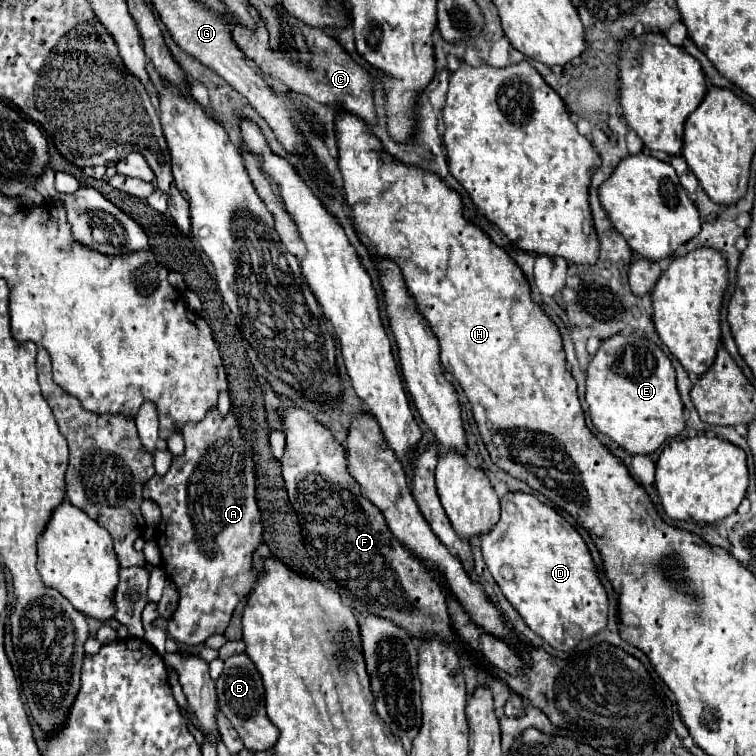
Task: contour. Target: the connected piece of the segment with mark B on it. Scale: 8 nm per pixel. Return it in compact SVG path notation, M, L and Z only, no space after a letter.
M236 654L226 660L222 676L216 680L216 694L218 694L218 706L226 714L226 718L232 722L236 732L240 734L244 746L250 752L266 752L274 748L278 740L278 728L270 724L266 716L266 702L264 702L264 684L254 668L254 662L246 654Z

